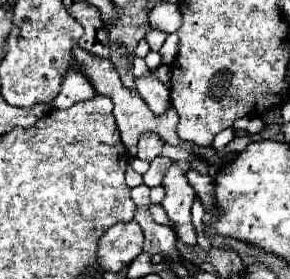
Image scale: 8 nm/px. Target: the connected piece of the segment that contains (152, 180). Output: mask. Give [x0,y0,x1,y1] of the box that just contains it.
[143,157,171,187]

